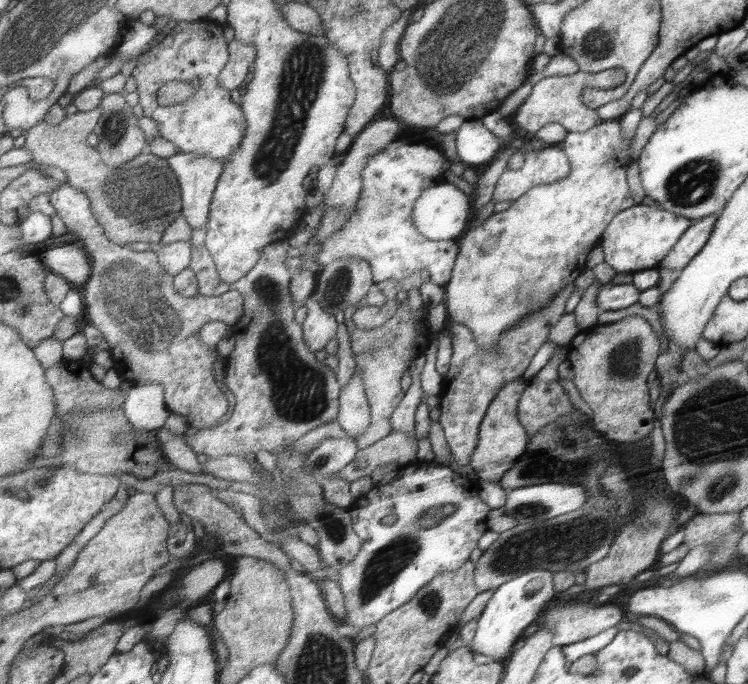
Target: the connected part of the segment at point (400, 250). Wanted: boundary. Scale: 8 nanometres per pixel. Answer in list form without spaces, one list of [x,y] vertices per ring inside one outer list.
[[[393,142],[389,148],[383,148],[363,172],[365,188],[359,200],[359,210],[353,220],[347,224],[341,234],[335,234],[323,246],[319,254],[321,268],[333,264],[339,258],[361,256],[373,264],[375,284],[385,280],[405,280],[419,270],[429,270],[433,276],[431,280],[439,286],[447,286],[453,280],[453,272],[457,268],[457,260],[461,254],[459,240],[443,240],[433,242],[423,236],[415,228],[415,208],[417,200],[435,184],[443,182],[445,170],[445,156],[429,148],[425,144],[405,144]]]

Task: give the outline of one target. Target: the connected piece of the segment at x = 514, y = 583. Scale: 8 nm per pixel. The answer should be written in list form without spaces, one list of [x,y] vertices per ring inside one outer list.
[[[529,570],[501,584],[501,588],[497,588],[493,598],[489,600],[487,610],[479,618],[479,630],[473,642],[473,652],[501,658],[501,662],[505,662],[507,660],[505,654],[509,652],[513,642],[543,612],[543,608],[553,596],[555,596],[555,588],[551,582],[551,570]]]

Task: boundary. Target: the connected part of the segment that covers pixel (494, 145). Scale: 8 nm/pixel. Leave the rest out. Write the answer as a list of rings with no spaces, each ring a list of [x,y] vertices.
[[[471,118],[457,132],[457,152],[463,162],[485,164],[497,156],[499,142],[483,124],[483,118]]]

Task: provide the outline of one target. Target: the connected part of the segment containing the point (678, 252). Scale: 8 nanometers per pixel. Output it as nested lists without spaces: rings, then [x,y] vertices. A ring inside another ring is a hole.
[[[719,212],[705,216],[703,220],[693,220],[691,226],[681,234],[681,238],[677,240],[677,244],[669,250],[669,254],[657,264],[657,270],[661,268],[669,268],[669,270],[683,270],[689,260],[693,260],[695,254],[699,254],[699,250],[705,246],[705,242],[709,240],[715,220],[719,218]]]

